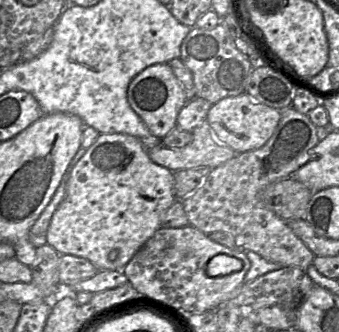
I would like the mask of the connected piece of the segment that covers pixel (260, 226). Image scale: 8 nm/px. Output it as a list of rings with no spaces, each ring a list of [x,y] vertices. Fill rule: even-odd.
[[[290,106],[280,109],[281,119],[270,139],[256,150],[238,153],[227,162],[213,168],[196,190],[182,200],[189,225],[205,234],[221,231],[231,234],[238,249],[254,251],[264,259],[281,267],[299,267],[306,270],[315,255],[299,239],[288,222],[269,210],[260,201],[260,192],[269,184],[289,178],[311,159],[311,150],[318,144],[317,126],[307,114],[302,114]]]

